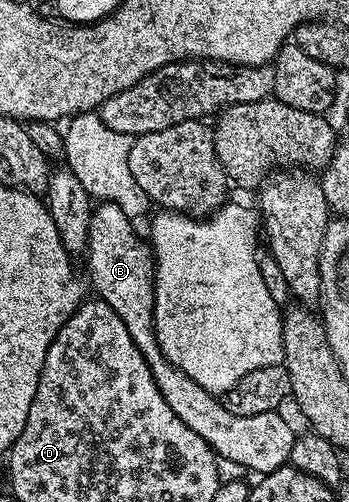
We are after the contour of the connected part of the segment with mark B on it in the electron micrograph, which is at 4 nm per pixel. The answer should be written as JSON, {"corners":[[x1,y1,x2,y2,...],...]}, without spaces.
{"corners":[[99,202,96,210,90,217,90,241,88,244,88,256,90,255,90,279,94,282,94,287,101,298,107,300,111,309,122,317,124,325,132,333,140,353,148,361,152,369,152,377,158,380,158,388,168,401,168,409,196,433,196,437,204,437,204,441,213,449,215,456,227,459,230,463,235,463,238,467,247,467,250,471,258,471,259,476,264,476,270,471,275,471,287,466,290,462,292,445,296,438,296,431,290,428,288,420,278,411,268,413,256,413,256,417,236,417,224,409,221,398,196,385,192,377,188,377,180,369,176,369,164,357,164,353,158,344,158,338,154,332,154,300,152,292,154,290,154,252,145,238,138,239,134,232,135,224,114,203]]}

